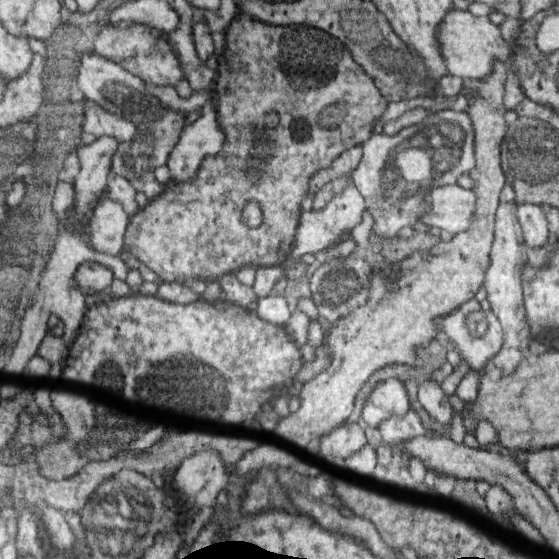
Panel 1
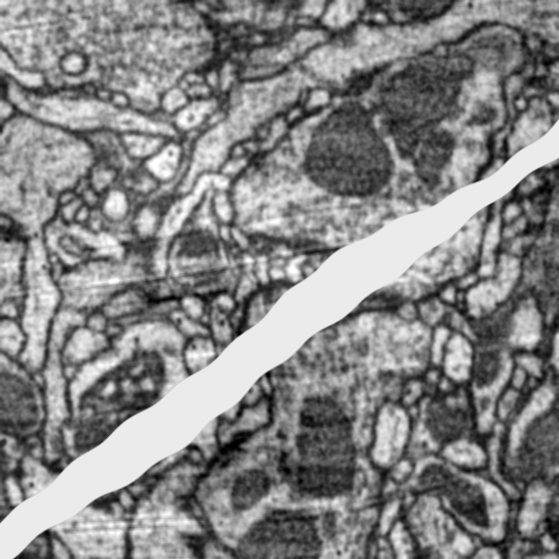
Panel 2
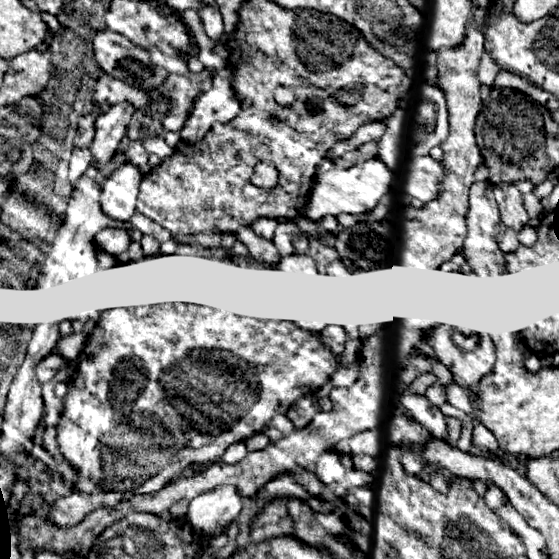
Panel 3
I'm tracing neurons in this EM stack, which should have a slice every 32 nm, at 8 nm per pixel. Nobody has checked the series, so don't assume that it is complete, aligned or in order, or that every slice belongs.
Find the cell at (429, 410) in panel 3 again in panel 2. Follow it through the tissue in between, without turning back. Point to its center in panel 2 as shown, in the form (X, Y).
(102, 175)

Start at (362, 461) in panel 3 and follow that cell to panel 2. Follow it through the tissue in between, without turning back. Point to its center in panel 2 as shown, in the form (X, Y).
(202, 90)

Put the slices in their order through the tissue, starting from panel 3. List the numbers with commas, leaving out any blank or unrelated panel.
3, 1, 2

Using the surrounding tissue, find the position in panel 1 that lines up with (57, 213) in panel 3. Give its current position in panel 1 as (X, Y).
(44, 243)

